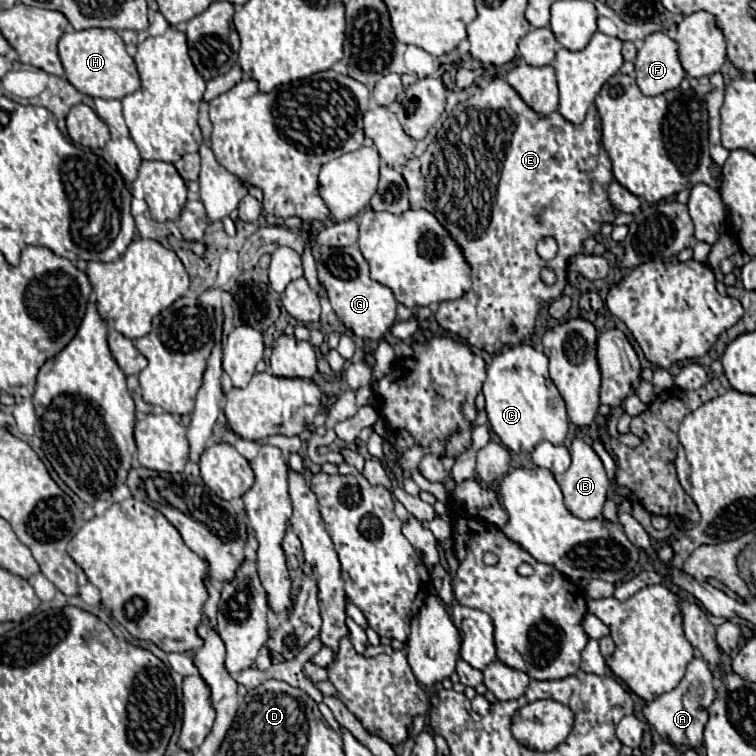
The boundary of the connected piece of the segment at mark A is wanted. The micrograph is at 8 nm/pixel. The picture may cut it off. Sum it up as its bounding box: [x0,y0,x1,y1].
[643,657,715,749]

